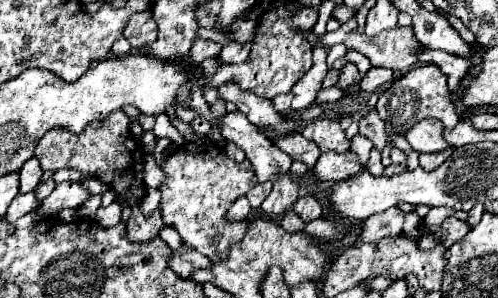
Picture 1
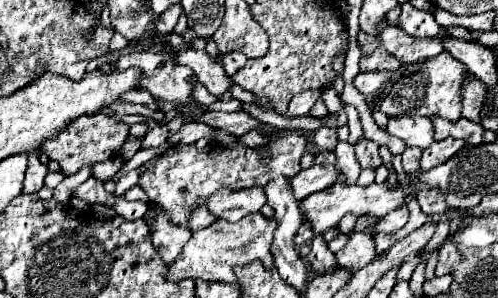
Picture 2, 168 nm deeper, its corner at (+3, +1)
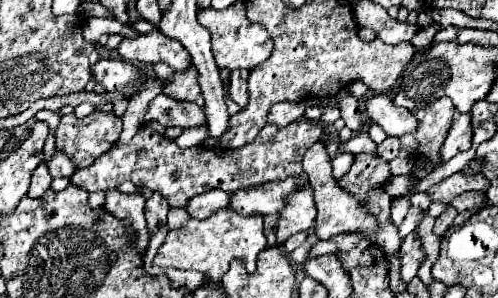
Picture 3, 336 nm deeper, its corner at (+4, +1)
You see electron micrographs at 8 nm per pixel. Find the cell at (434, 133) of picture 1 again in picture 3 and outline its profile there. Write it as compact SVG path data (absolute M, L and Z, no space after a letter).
M374 95L366 101L366 111L374 123L378 123L386 135L402 137L418 129L418 119L404 107L394 107L388 95Z

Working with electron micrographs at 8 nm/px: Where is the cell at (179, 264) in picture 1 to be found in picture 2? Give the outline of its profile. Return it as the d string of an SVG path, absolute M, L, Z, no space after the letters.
M151 205L149 215L151 215L149 233L153 231L151 243L159 251L161 259L167 265L171 265L175 261L175 257L181 253L181 249L185 247L185 243L189 241L191 231L189 231L189 227L171 225L171 221L167 221L167 215L163 213L163 207L159 207L159 205Z

